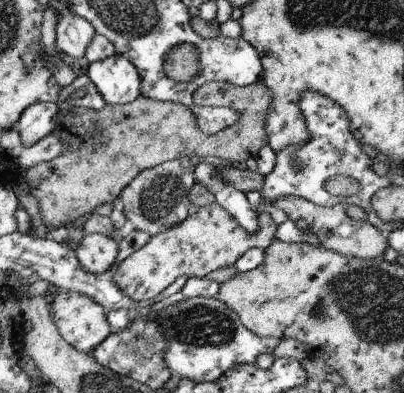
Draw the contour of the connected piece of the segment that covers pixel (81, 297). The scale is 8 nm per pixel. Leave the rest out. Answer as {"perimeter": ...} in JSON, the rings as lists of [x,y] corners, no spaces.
{"perimeter":[[[58,288],[48,297],[48,301],[50,312],[55,324],[58,325],[58,331],[79,352],[92,352],[109,336],[111,330],[109,330],[109,322],[103,312],[103,306],[93,297],[73,290]]]}

